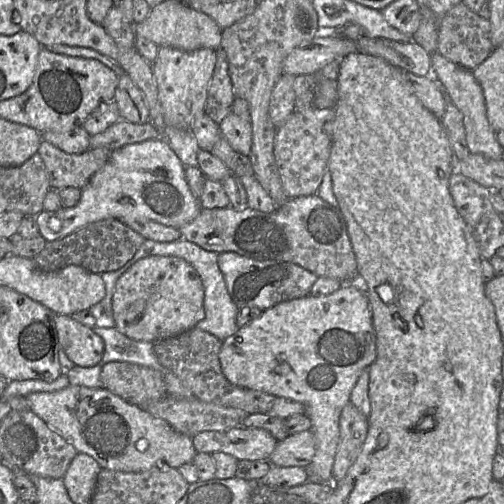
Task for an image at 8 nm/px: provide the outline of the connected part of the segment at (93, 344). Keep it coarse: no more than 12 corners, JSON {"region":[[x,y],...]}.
{"region":[[69,315],[53,321],[60,349],[74,365],[101,361],[104,342]]}

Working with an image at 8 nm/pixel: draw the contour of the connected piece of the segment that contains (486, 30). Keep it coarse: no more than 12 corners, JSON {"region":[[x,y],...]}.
{"region":[[462,2],[441,19],[437,51],[473,70],[493,49],[490,20]]}

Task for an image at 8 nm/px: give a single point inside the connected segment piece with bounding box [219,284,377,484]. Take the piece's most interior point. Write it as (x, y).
(312, 349)

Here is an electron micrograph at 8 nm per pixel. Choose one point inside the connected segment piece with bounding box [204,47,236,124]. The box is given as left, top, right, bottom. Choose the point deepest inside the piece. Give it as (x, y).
(220, 95)

